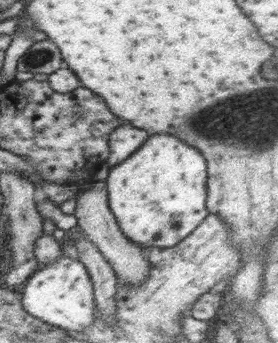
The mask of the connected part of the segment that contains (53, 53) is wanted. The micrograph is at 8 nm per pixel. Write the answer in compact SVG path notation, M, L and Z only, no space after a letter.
M50 40L35 42L18 59L16 70L32 74L52 74L64 66L60 50Z

